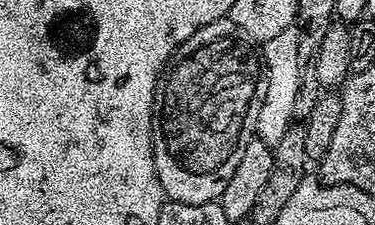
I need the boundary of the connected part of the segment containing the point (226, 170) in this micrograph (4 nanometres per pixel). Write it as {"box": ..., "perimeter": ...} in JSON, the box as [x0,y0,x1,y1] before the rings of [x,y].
{"box":[151,17,264,204],"perimeter":[[[228,17],[217,20],[213,24],[205,24],[197,32],[193,32],[193,36],[189,36],[189,40],[185,40],[177,47],[160,77],[159,85],[155,87],[155,103],[151,117],[151,147],[155,157],[157,180],[161,180],[161,188],[170,201],[181,204],[205,204],[206,202],[214,202],[223,195],[225,184],[229,184],[229,180],[233,177],[233,172],[241,160],[241,155],[245,152],[245,144],[249,144],[251,139],[256,137],[255,125],[261,109],[263,89],[264,64],[261,61],[260,51],[250,36],[242,31],[237,24],[231,22]]]}

